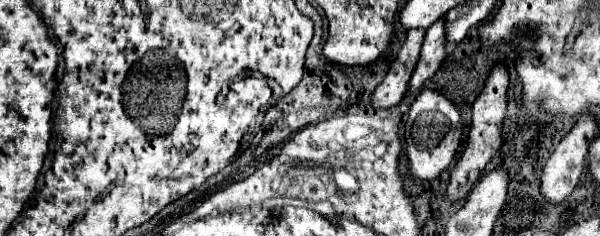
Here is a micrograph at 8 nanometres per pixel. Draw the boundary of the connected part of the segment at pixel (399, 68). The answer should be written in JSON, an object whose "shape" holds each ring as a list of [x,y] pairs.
{"shape":[[[424,28],[408,30],[406,42],[402,44],[398,56],[390,64],[390,72],[386,74],[384,82],[376,88],[372,96],[374,108],[390,108],[402,102],[408,92],[408,80],[412,78],[414,64],[420,58],[420,44],[424,42]]]}

